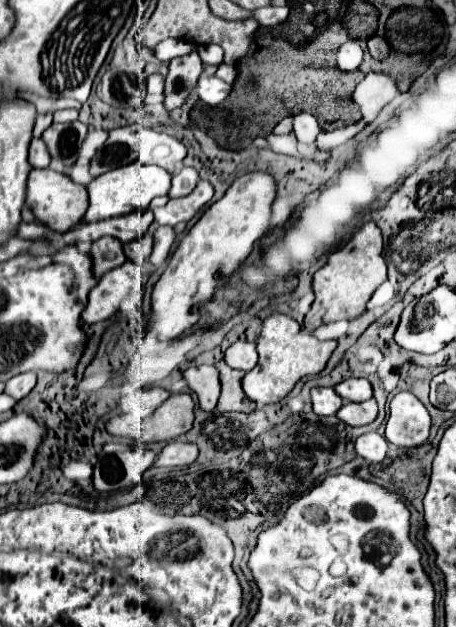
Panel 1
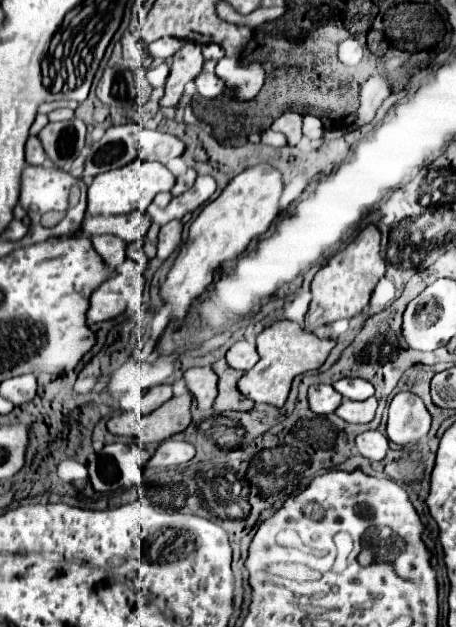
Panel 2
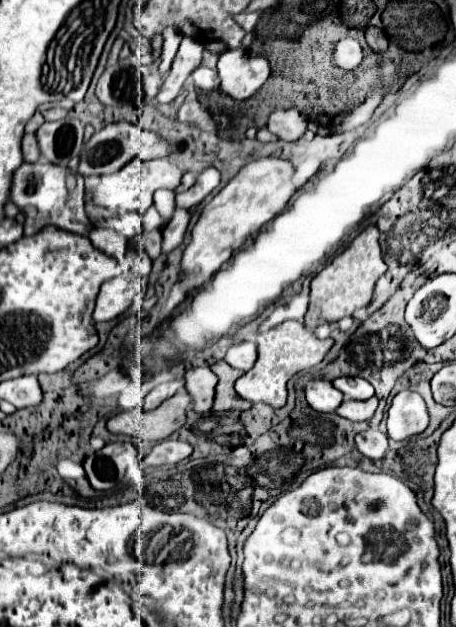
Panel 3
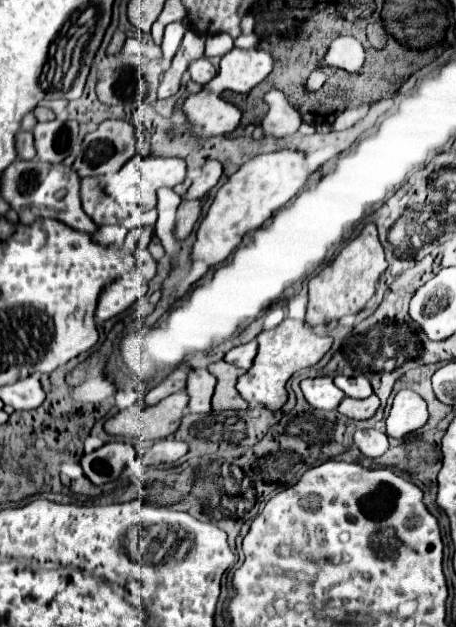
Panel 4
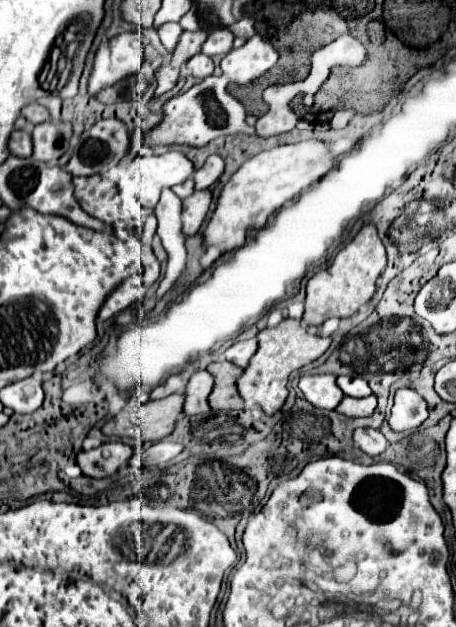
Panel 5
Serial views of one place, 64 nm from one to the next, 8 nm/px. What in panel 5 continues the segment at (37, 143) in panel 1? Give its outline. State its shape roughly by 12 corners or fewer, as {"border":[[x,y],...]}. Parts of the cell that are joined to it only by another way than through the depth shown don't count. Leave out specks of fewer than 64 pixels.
{"border":[[14,130],[8,150],[14,156],[32,154],[32,138],[26,130]]}

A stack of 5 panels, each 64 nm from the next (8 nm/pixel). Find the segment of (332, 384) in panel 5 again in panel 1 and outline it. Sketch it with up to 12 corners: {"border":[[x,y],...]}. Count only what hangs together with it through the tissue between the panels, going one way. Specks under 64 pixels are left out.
{"border":[[312,388],[318,416],[332,416],[342,406],[334,388]]}

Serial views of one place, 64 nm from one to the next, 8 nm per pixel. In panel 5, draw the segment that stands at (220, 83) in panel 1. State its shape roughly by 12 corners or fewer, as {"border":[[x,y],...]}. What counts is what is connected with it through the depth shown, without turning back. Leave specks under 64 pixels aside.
{"border":[[192,56],[186,64],[192,76],[202,80],[214,72],[212,58]]}

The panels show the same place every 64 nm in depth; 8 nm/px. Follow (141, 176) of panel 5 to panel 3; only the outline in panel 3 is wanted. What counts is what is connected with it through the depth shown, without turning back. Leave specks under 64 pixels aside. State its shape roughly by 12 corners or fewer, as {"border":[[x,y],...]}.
{"border":[[134,158],[100,178],[92,202],[144,214],[182,172],[166,158]]}

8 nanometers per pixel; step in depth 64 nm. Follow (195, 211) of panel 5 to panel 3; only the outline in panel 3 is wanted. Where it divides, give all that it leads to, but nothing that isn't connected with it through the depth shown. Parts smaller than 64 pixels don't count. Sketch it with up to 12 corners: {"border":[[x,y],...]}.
{"border":[[178,208],[162,232],[162,254],[182,244],[192,212]]}

